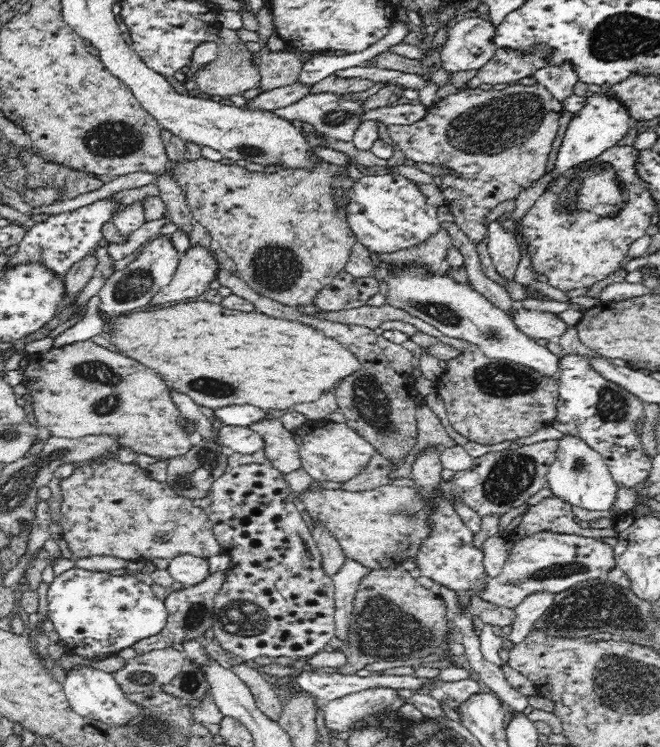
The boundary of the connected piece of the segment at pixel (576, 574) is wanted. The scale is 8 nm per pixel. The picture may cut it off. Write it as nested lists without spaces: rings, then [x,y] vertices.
[[[536,532],[528,538],[514,543],[511,537],[509,556],[501,573],[488,579],[486,586],[479,592],[480,598],[506,608],[514,608],[526,595],[535,592],[557,592],[570,588],[577,582],[606,578],[609,570],[616,567],[614,547],[600,541],[591,533],[587,536],[577,534],[558,534],[557,532]]]

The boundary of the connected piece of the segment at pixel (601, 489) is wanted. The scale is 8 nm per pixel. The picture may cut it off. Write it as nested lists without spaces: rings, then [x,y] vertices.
[[[564,435],[558,440],[556,460],[547,472],[547,487],[554,496],[572,506],[586,510],[609,510],[614,504],[619,487],[601,454],[592,450],[581,438]]]

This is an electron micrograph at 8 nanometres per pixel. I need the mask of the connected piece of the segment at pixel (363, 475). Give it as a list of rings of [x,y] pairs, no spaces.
[[[376,451],[366,468],[363,468],[354,478],[342,483],[341,489],[350,492],[362,492],[382,485],[390,485],[391,479],[388,478],[388,475],[394,470],[394,466],[394,462]]]

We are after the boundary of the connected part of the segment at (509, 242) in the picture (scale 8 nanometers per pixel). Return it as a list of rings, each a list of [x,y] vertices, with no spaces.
[[[492,221],[487,226],[488,252],[496,272],[512,282],[520,262],[520,249],[515,233],[504,228],[502,222]]]

